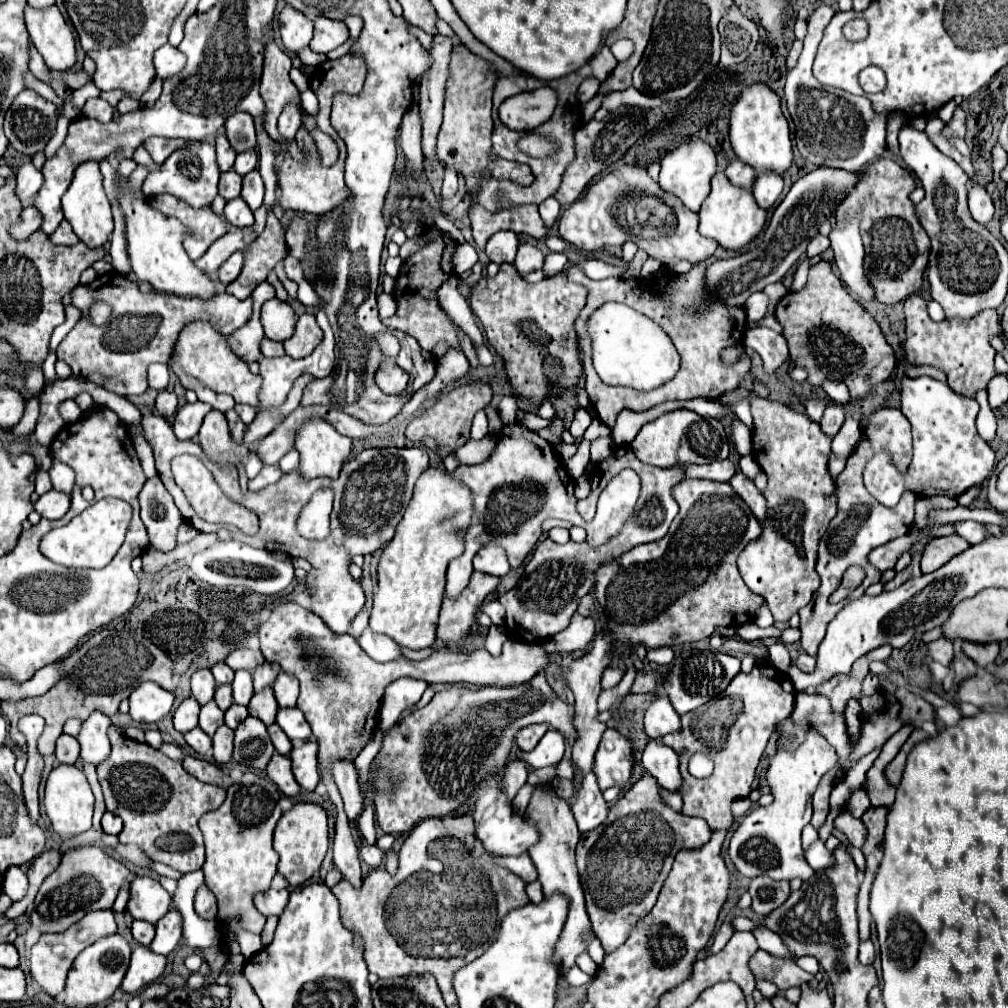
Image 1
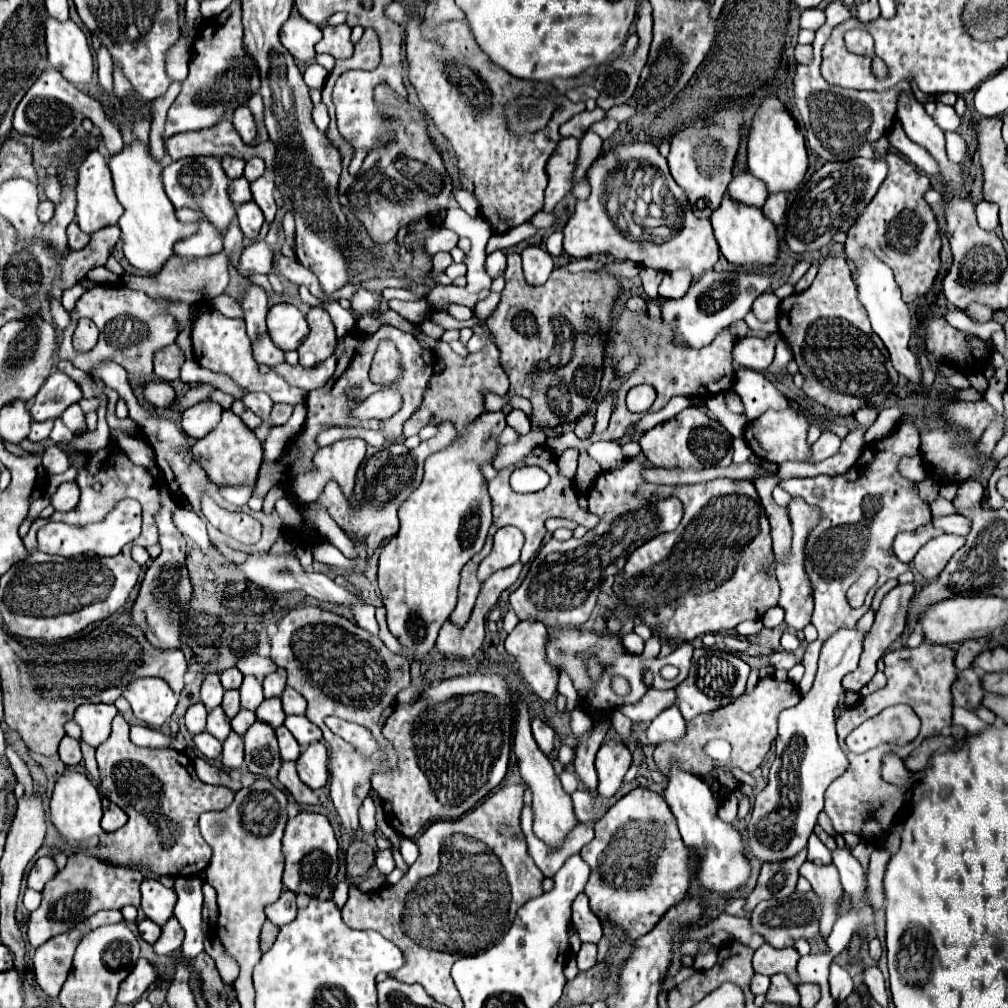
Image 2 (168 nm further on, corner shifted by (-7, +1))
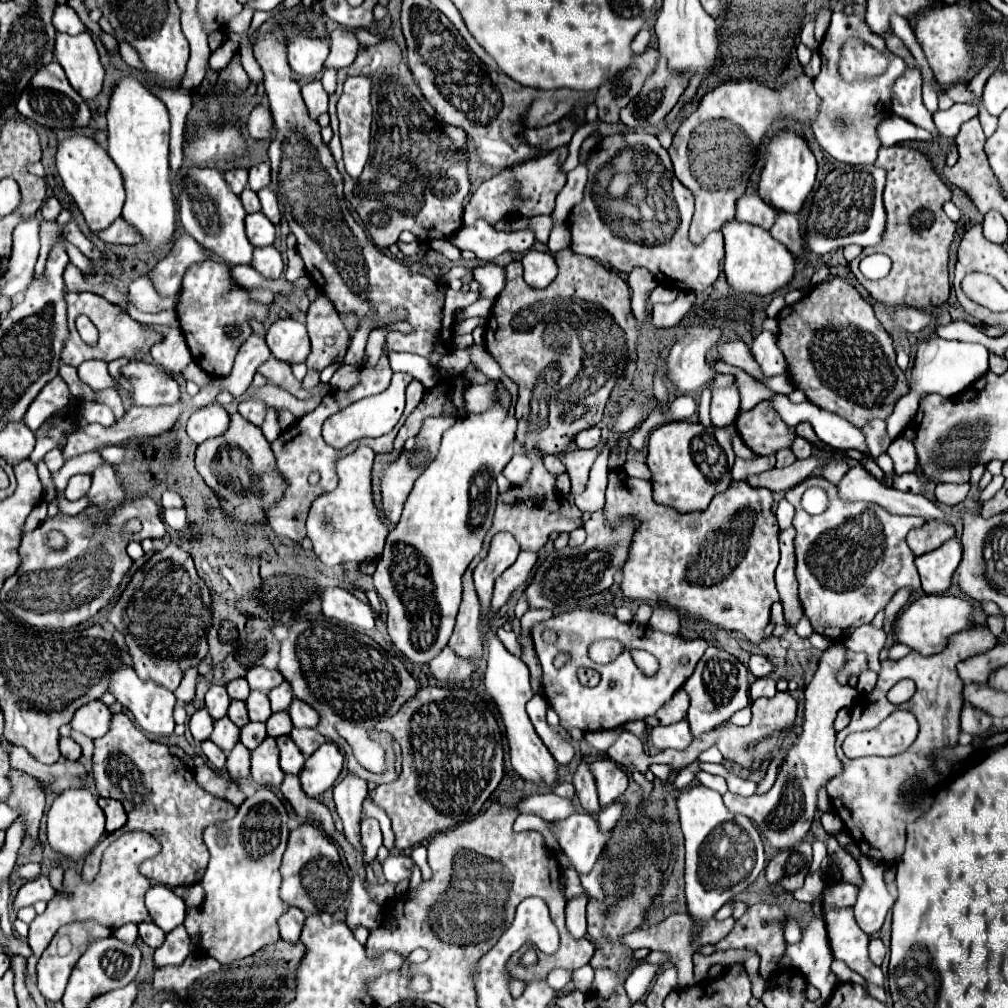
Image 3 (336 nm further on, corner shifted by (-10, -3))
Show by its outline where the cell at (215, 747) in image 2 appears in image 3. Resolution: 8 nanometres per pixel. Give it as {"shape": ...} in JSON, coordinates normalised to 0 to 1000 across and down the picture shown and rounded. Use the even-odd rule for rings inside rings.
{"shape":[[[202,735],[202,737],[200,737],[200,745],[202,745],[202,749],[206,751],[206,755],[208,755],[214,763],[222,763],[222,759],[224,759],[224,749],[222,749],[222,745],[220,745],[216,739],[212,739],[210,735]]]}

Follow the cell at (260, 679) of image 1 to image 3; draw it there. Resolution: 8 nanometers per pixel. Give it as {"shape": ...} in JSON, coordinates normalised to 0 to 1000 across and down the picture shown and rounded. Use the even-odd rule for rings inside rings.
{"shape":[[[282,676],[278,682],[270,684],[266,688],[266,691],[268,691],[268,697],[270,697],[270,705],[274,707],[274,705],[284,705],[288,701],[292,689],[290,689],[290,682],[286,682],[286,678]]]}

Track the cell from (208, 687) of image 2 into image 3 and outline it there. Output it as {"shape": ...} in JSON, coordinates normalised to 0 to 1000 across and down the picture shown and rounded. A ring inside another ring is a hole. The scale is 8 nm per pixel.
{"shape":[[[210,680],[208,686],[204,688],[204,703],[210,709],[210,713],[220,713],[226,707],[228,691],[224,688],[224,682]]]}

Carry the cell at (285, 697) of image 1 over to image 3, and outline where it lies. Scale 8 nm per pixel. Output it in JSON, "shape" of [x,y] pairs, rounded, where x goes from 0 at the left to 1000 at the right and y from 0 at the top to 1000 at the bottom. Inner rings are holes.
{"shape":[[[296,693],[290,695],[286,707],[290,711],[292,721],[308,721],[308,723],[312,723],[315,719],[315,715],[317,715],[315,707],[310,701],[306,701],[302,695],[296,695]]]}

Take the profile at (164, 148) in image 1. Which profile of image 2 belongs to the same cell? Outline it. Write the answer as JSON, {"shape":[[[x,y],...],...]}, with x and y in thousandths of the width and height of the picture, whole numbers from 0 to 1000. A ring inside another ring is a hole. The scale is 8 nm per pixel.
{"shape":[[[221,120],[221,122],[217,122],[217,124],[213,124],[213,126],[207,128],[184,131],[168,136],[168,138],[164,140],[164,150],[168,152],[168,156],[170,156],[172,160],[182,158],[182,156],[188,156],[188,154],[211,154],[211,156],[231,154],[231,156],[237,156],[237,158],[241,158],[241,160],[245,160],[245,158],[249,158],[249,156],[259,156],[264,162],[264,167],[272,170],[275,142],[263,140],[263,142],[251,144],[251,146],[249,146],[249,144],[243,144],[243,142],[239,140],[239,136],[235,134],[235,130],[229,126],[229,122],[227,122],[227,120]]]}

